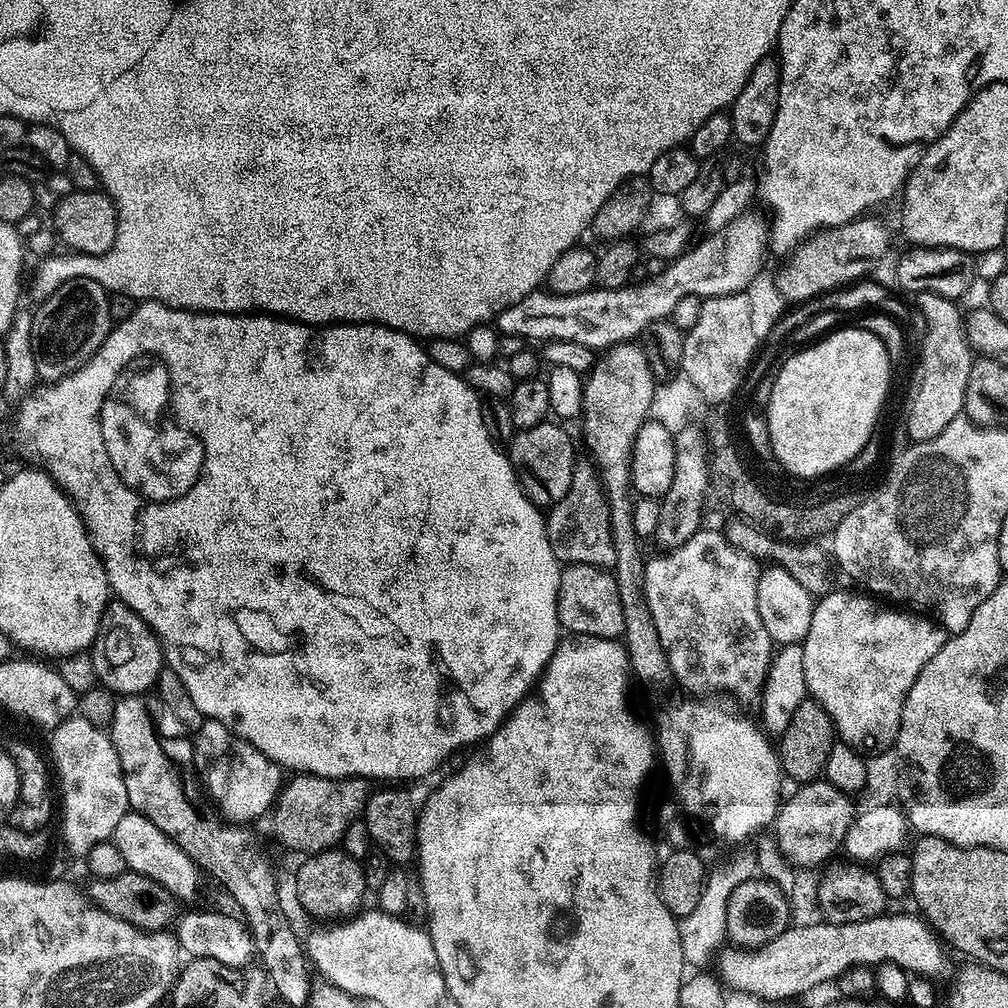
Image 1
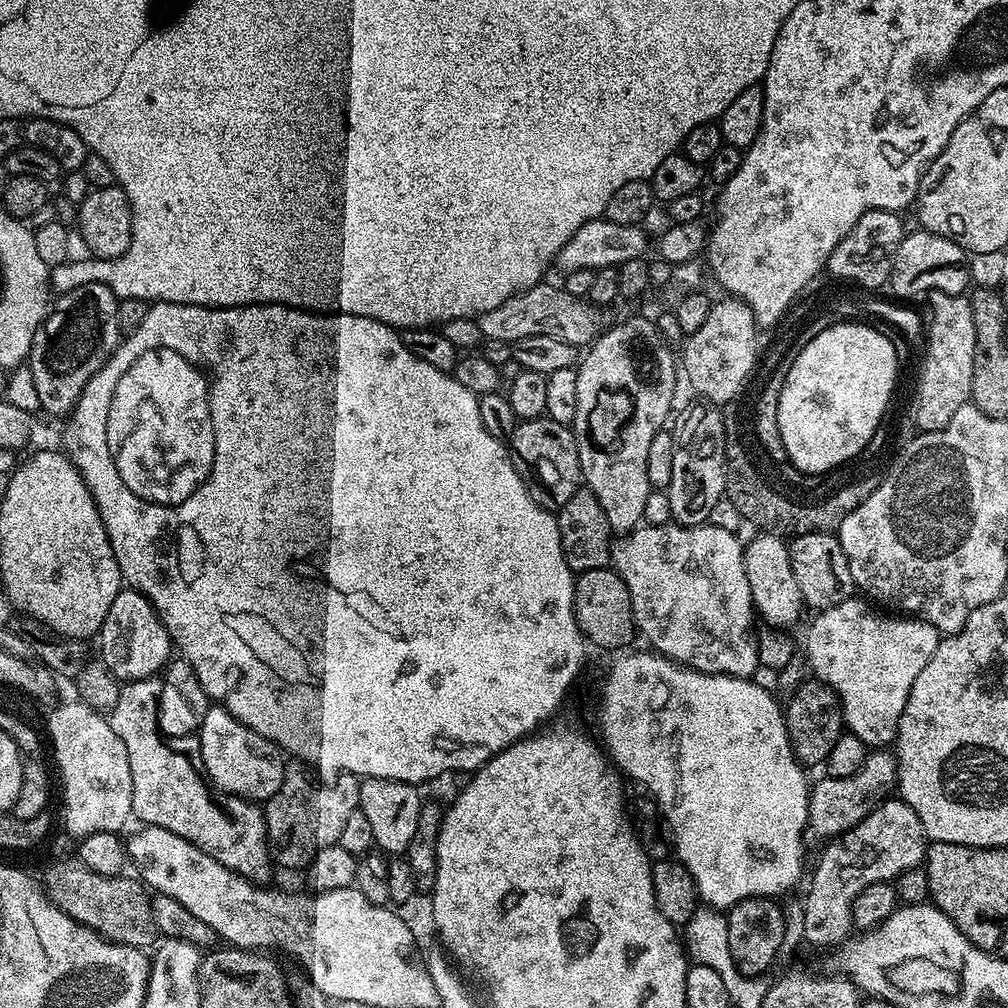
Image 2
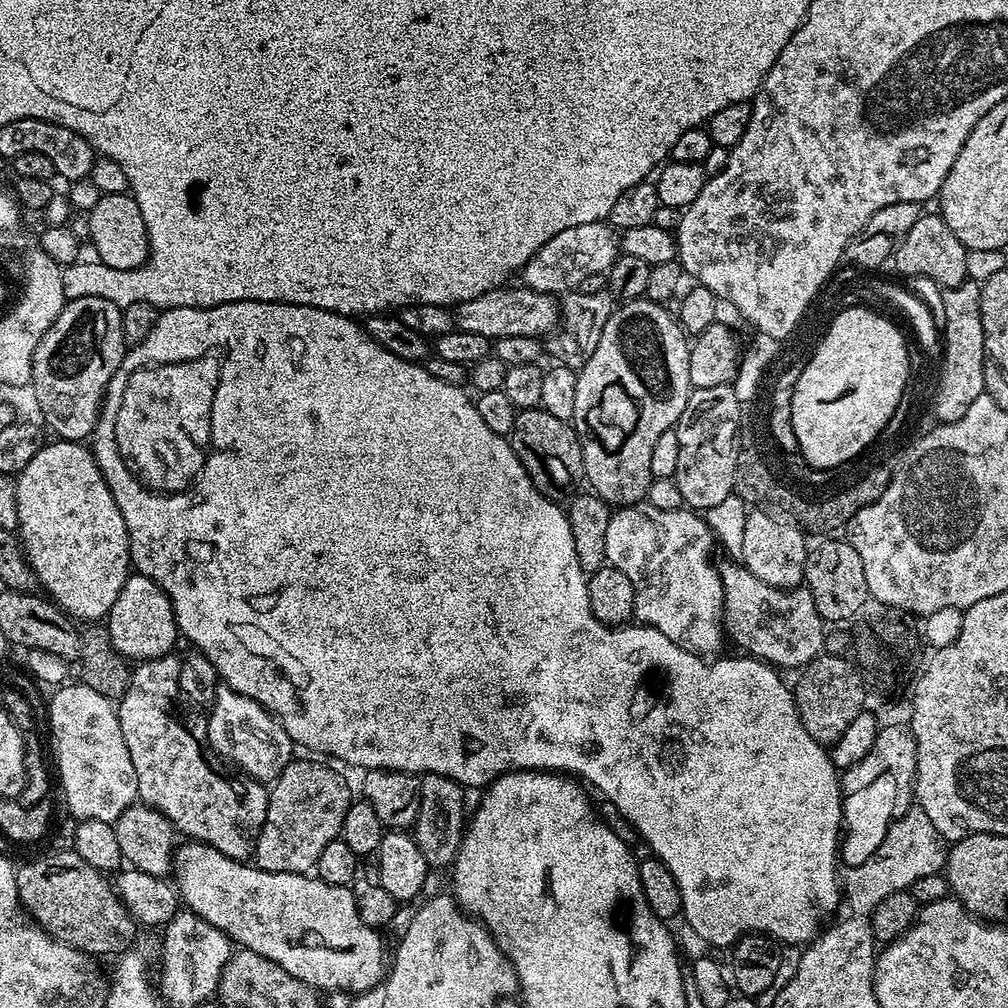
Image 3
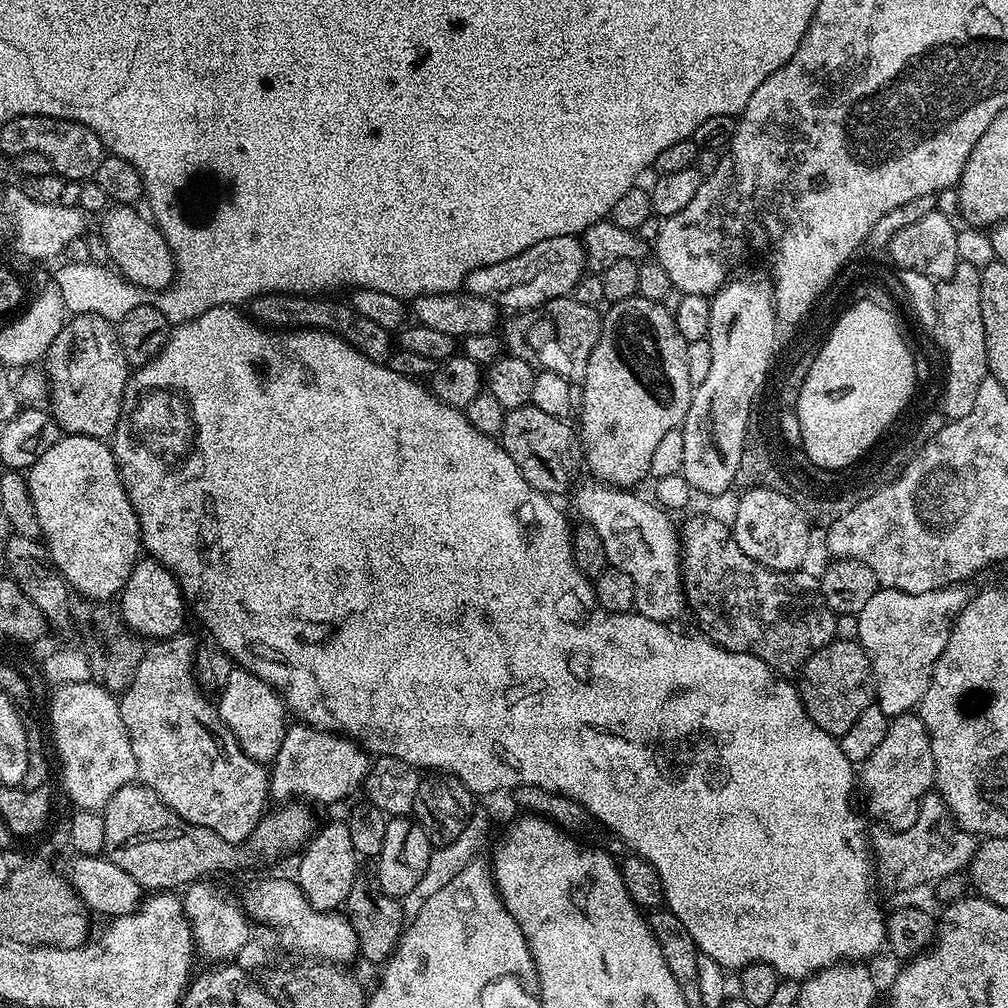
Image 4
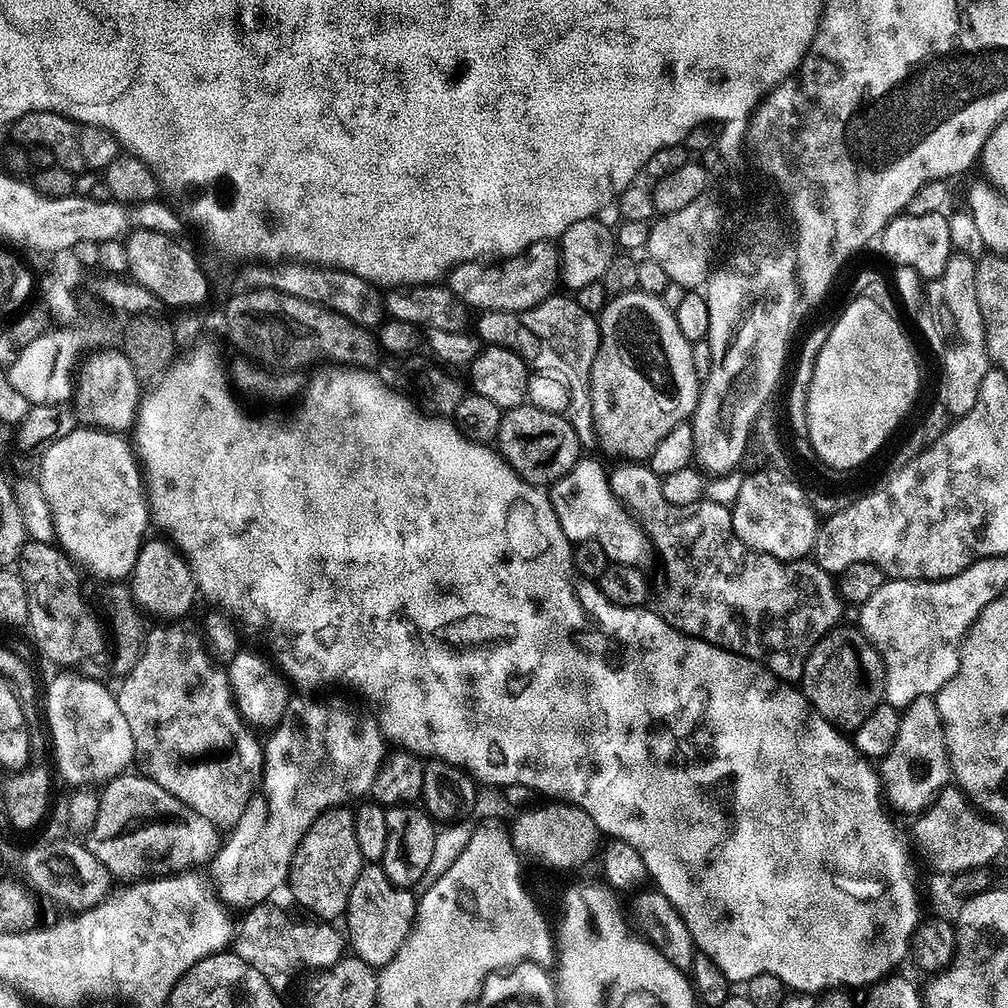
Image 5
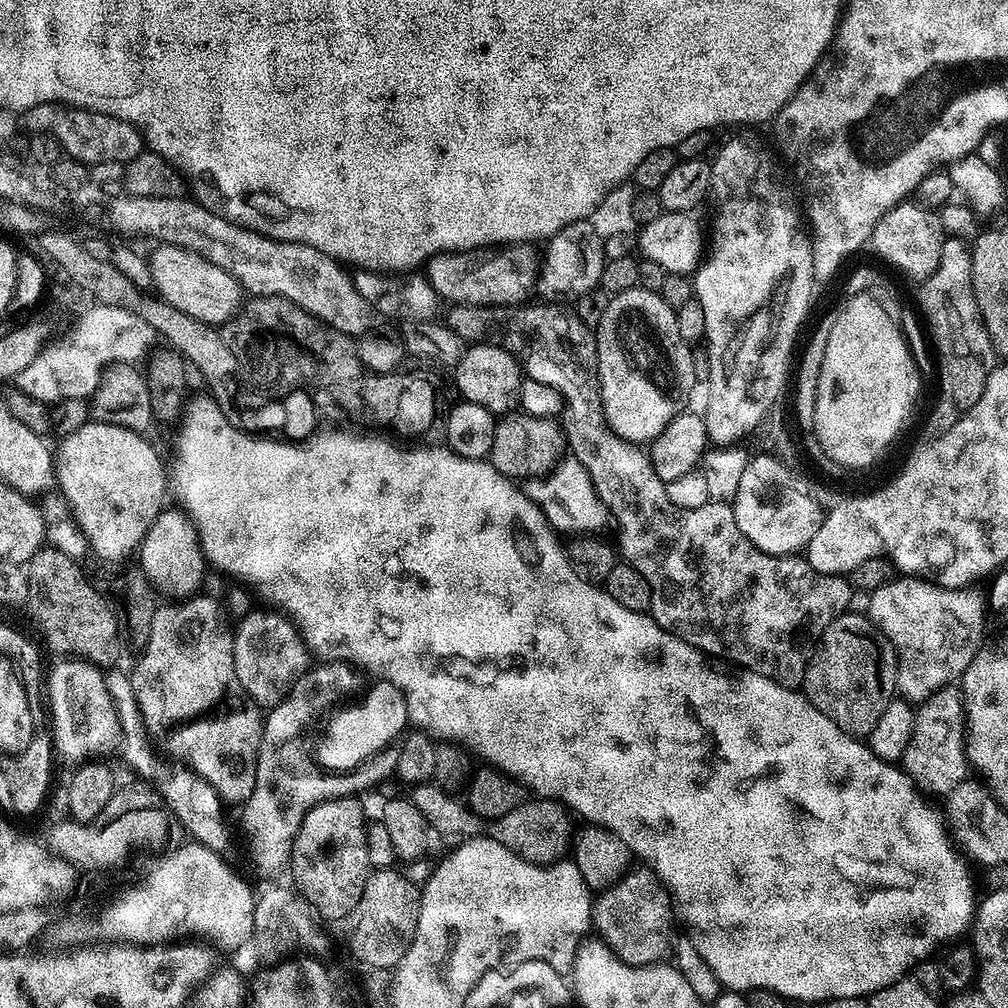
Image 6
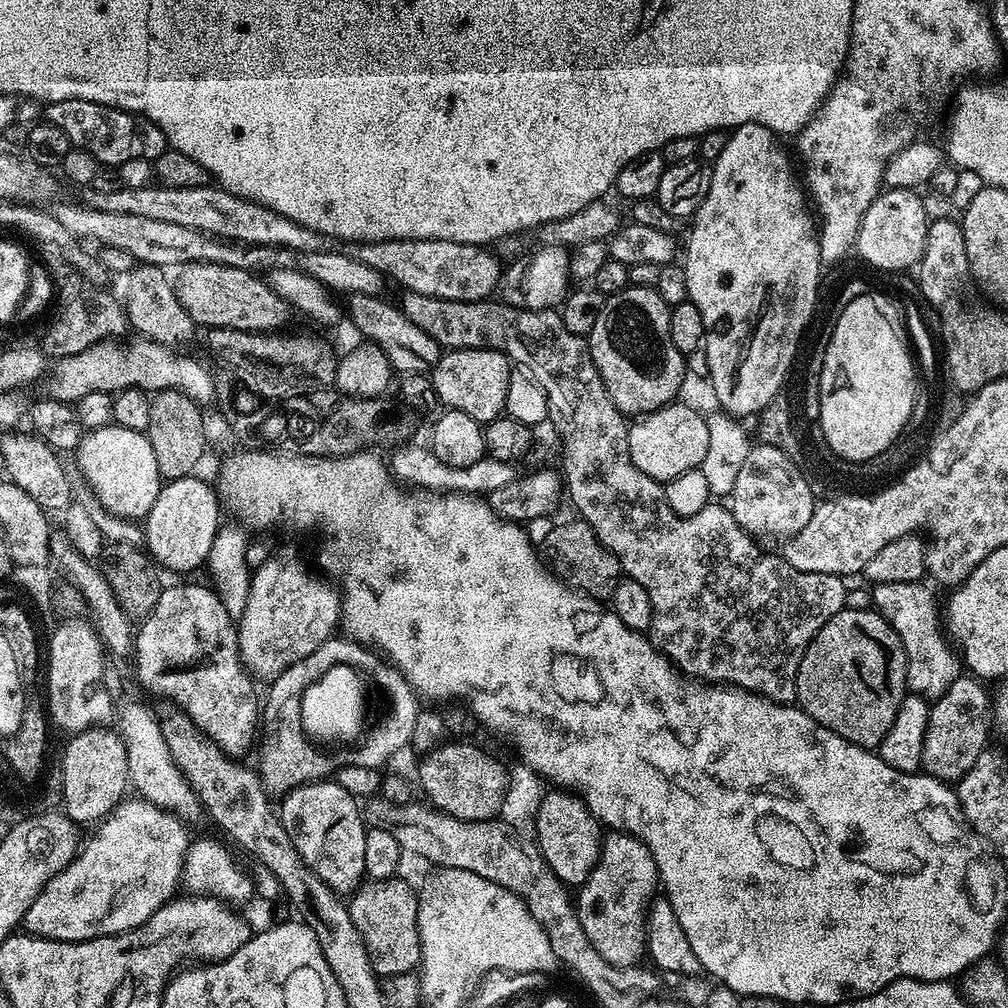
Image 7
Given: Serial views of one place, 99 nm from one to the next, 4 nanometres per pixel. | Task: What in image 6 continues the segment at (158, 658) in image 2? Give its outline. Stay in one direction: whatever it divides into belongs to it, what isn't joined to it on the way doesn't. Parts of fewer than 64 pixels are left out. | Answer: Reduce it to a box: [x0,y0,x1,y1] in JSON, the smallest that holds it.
[138,507,206,598]

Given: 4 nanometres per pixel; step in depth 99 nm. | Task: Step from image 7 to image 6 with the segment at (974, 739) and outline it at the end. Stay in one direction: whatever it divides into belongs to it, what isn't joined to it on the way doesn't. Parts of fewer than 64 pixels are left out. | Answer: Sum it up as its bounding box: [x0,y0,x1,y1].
[902,687,969,794]

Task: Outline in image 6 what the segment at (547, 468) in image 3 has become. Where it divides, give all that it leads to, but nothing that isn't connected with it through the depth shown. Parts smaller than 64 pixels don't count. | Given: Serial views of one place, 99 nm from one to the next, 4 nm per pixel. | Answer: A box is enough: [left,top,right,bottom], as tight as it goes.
[490,410,565,482]

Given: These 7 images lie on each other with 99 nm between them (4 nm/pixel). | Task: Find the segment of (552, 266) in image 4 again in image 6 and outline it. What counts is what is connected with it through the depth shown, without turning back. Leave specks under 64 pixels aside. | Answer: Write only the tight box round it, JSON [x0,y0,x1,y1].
[425,244,538,307]

